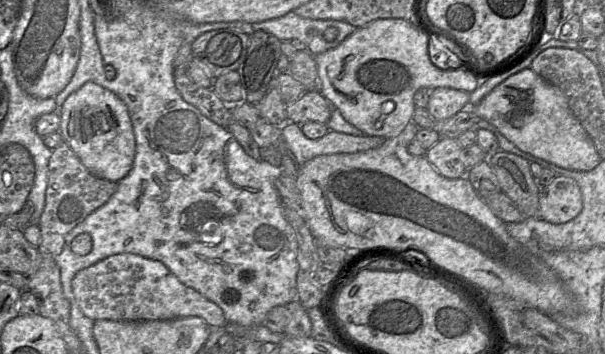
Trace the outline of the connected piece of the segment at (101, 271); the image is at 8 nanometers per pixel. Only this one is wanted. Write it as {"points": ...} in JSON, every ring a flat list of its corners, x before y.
{"points":[[132,253,111,255,78,271,72,291,83,314,96,320,149,321,199,317,208,325,225,326,221,308,198,291,185,286,160,261]]}

